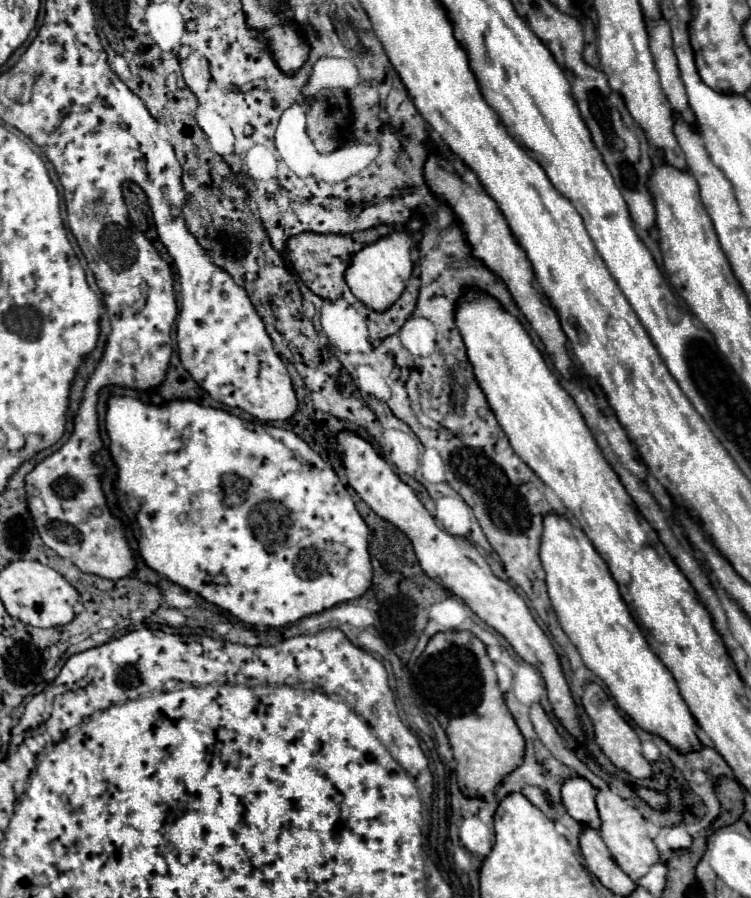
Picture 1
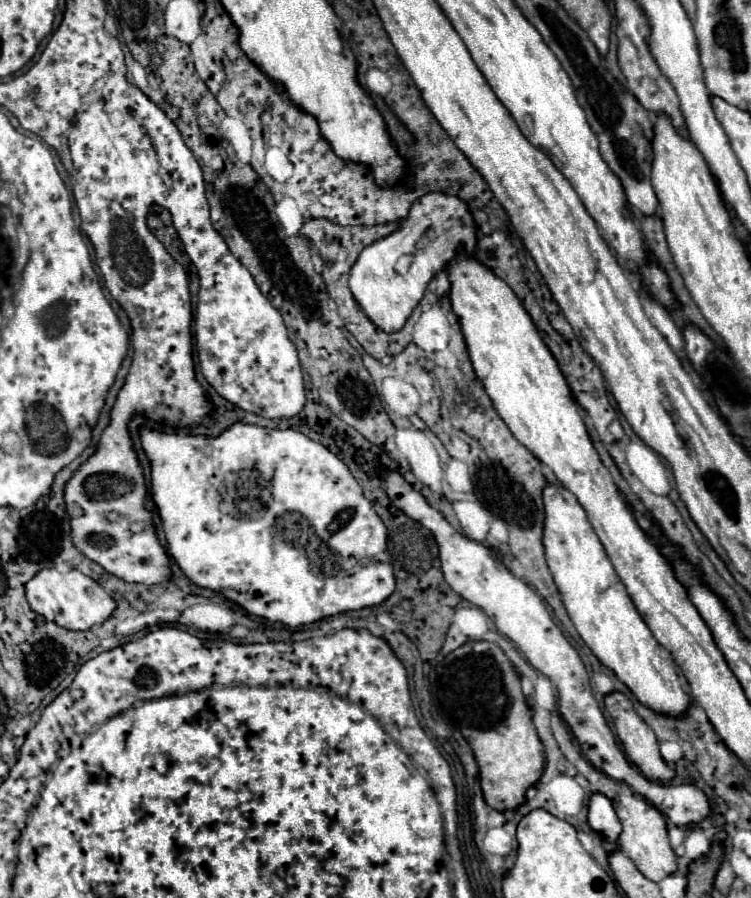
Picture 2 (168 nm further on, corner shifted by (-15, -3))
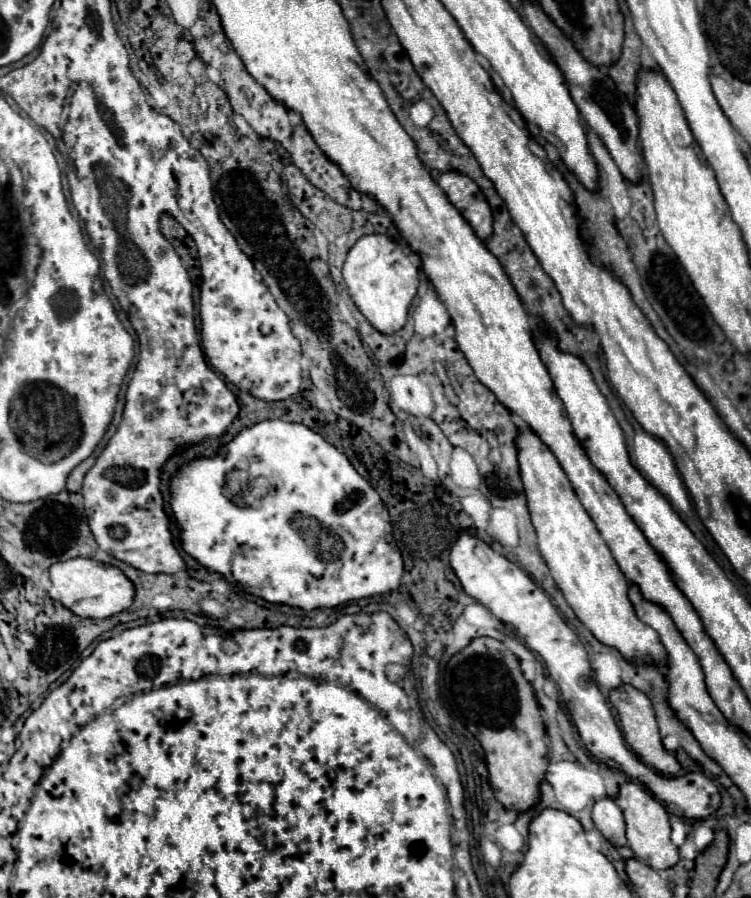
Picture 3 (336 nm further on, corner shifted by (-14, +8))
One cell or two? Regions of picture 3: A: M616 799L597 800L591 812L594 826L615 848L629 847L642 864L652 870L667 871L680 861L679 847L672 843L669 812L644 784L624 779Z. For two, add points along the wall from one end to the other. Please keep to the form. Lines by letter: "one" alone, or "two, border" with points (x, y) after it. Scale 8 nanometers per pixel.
A: two, border (614, 799), (613, 801), (621, 810), (624, 818), (627, 846)

